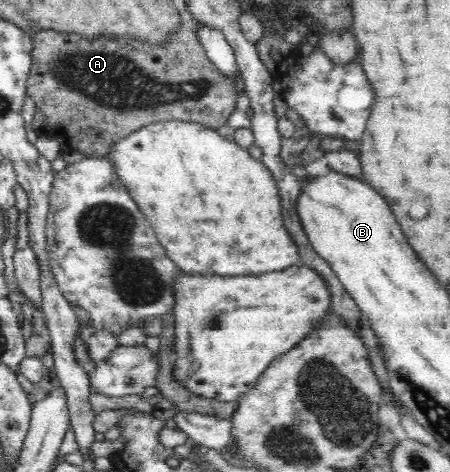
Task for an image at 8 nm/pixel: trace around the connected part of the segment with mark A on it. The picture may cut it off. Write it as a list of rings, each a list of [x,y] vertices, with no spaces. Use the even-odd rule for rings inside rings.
[[[184,18],[182,25],[174,35],[170,35],[170,41],[162,47],[161,45],[150,45],[149,43],[138,43],[138,41],[132,41],[128,37],[124,39],[118,39],[118,41],[108,41],[108,39],[86,39],[78,33],[58,33],[58,31],[44,31],[40,30],[35,33],[33,42],[35,48],[32,50],[33,65],[30,70],[30,75],[27,81],[27,97],[34,101],[37,110],[42,113],[46,126],[43,129],[43,133],[48,137],[59,140],[65,150],[78,151],[88,158],[102,158],[103,156],[109,156],[110,150],[116,142],[120,142],[121,139],[133,134],[134,131],[140,130],[141,127],[149,126],[156,122],[167,122],[170,120],[180,120],[183,122],[196,122],[205,125],[213,130],[220,129],[223,125],[226,125],[228,117],[234,111],[236,107],[236,88],[234,88],[234,82],[232,76],[222,75],[221,71],[209,60],[206,55],[205,48],[202,47],[197,40],[197,31],[205,27],[204,23],[198,20]]]

